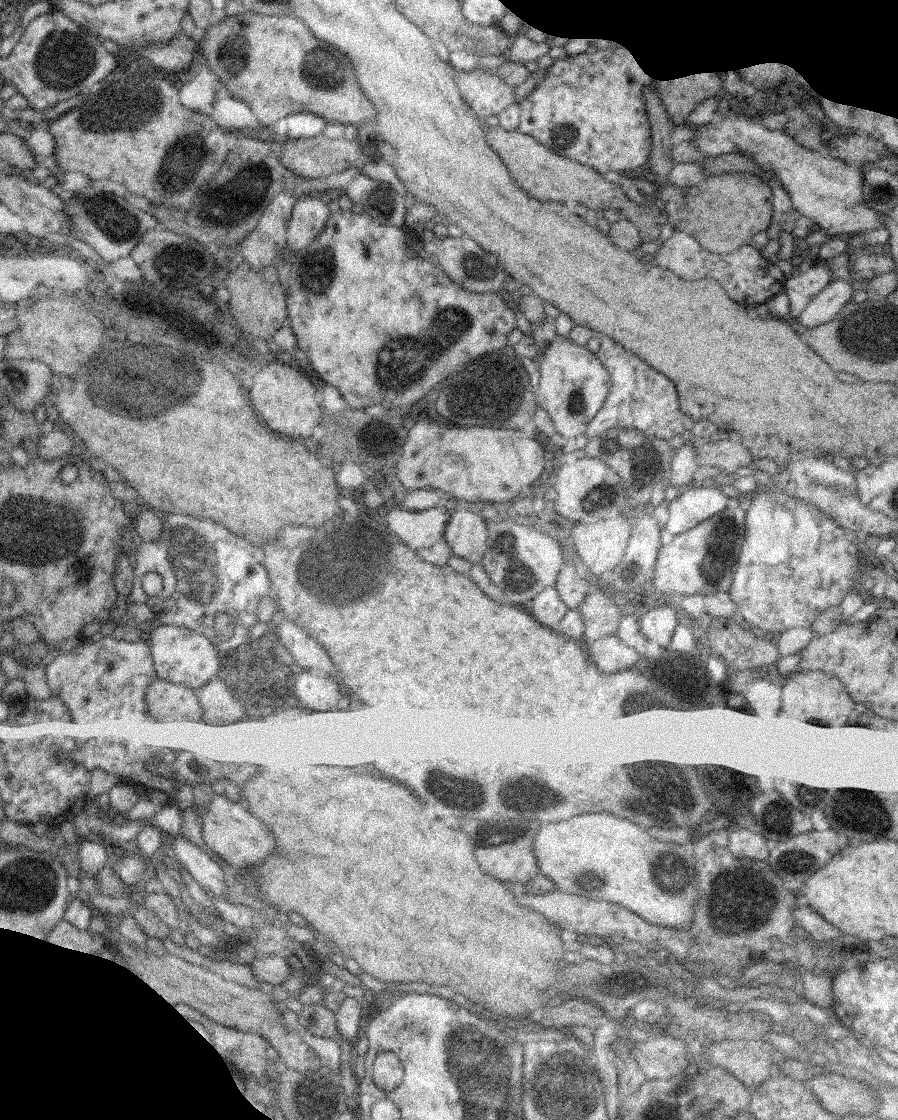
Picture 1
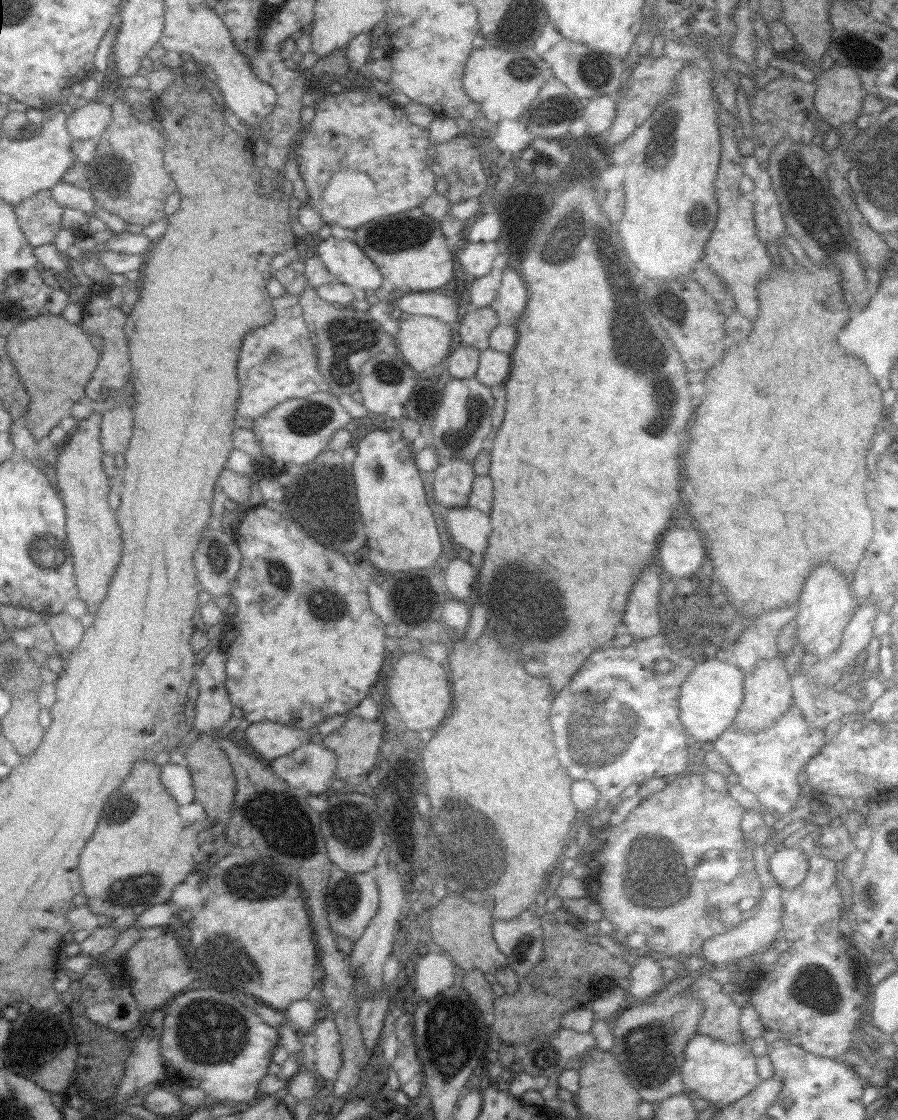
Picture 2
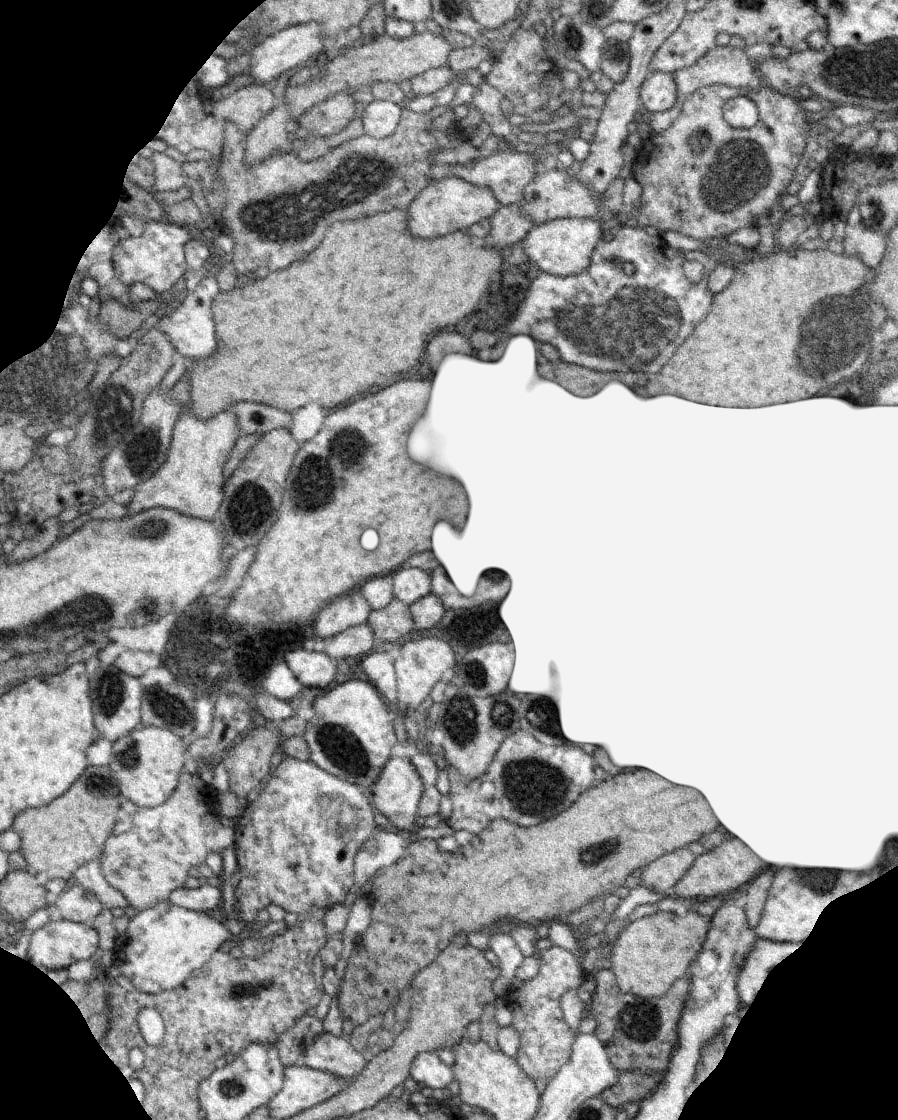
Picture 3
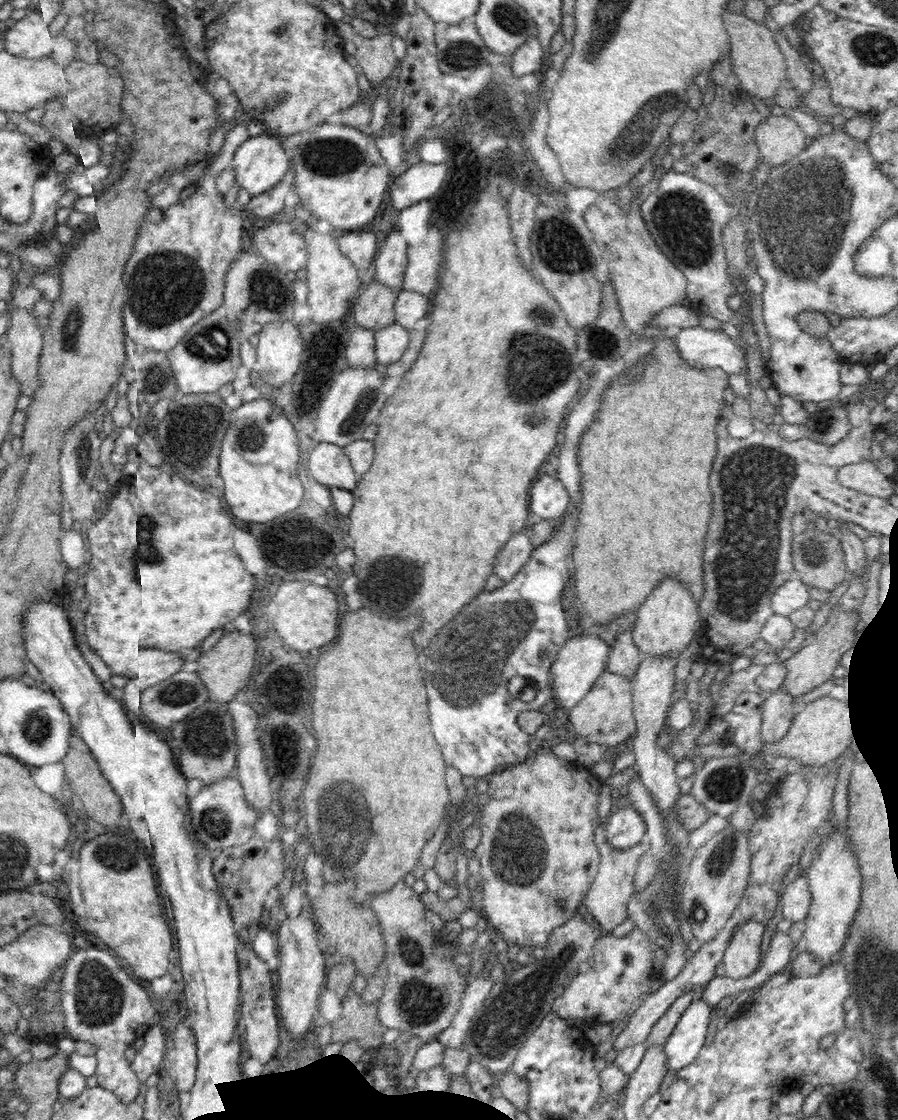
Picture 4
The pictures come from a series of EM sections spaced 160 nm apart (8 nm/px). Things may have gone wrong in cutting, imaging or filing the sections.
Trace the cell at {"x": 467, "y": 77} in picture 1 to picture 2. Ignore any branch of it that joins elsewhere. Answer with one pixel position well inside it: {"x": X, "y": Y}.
{"x": 67, "y": 632}

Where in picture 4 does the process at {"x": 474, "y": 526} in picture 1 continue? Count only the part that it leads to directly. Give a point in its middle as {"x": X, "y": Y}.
{"x": 329, "y": 466}

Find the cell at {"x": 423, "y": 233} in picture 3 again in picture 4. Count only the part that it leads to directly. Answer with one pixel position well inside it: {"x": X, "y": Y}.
{"x": 667, "y": 624}

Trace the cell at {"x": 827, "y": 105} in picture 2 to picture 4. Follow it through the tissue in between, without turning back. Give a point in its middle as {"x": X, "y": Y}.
{"x": 779, "y": 139}

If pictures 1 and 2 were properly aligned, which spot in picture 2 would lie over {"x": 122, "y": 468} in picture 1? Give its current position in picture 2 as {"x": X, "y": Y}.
{"x": 550, "y": 820}

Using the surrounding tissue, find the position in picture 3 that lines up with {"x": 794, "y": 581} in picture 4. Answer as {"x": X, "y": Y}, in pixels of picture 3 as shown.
{"x": 361, "y": 123}

